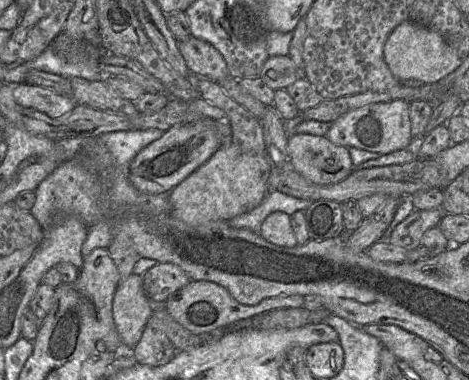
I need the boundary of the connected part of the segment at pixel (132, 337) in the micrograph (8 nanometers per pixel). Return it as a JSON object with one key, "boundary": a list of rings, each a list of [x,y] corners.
{"boundary":[[[132,273],[121,280],[113,298],[113,320],[123,345],[133,349],[140,339],[142,332],[152,315],[154,305],[144,291],[143,278]]]}

